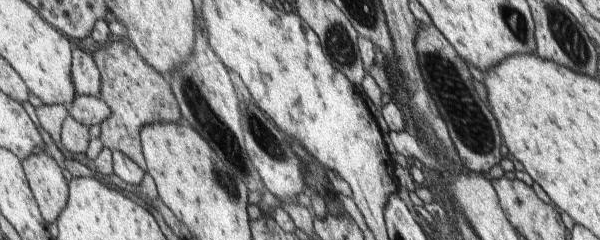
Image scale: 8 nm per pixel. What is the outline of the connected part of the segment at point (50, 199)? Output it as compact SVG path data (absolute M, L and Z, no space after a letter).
M48 152L31 154L25 161L26 176L47 222L57 222L69 201L69 182L60 164Z

